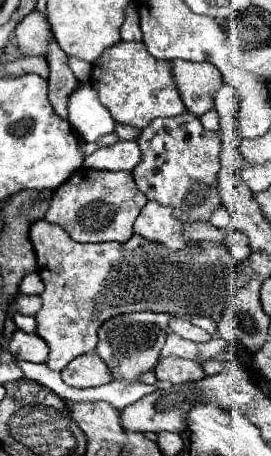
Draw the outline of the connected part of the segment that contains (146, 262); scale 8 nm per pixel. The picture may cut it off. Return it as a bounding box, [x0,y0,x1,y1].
[29,219,253,371]

